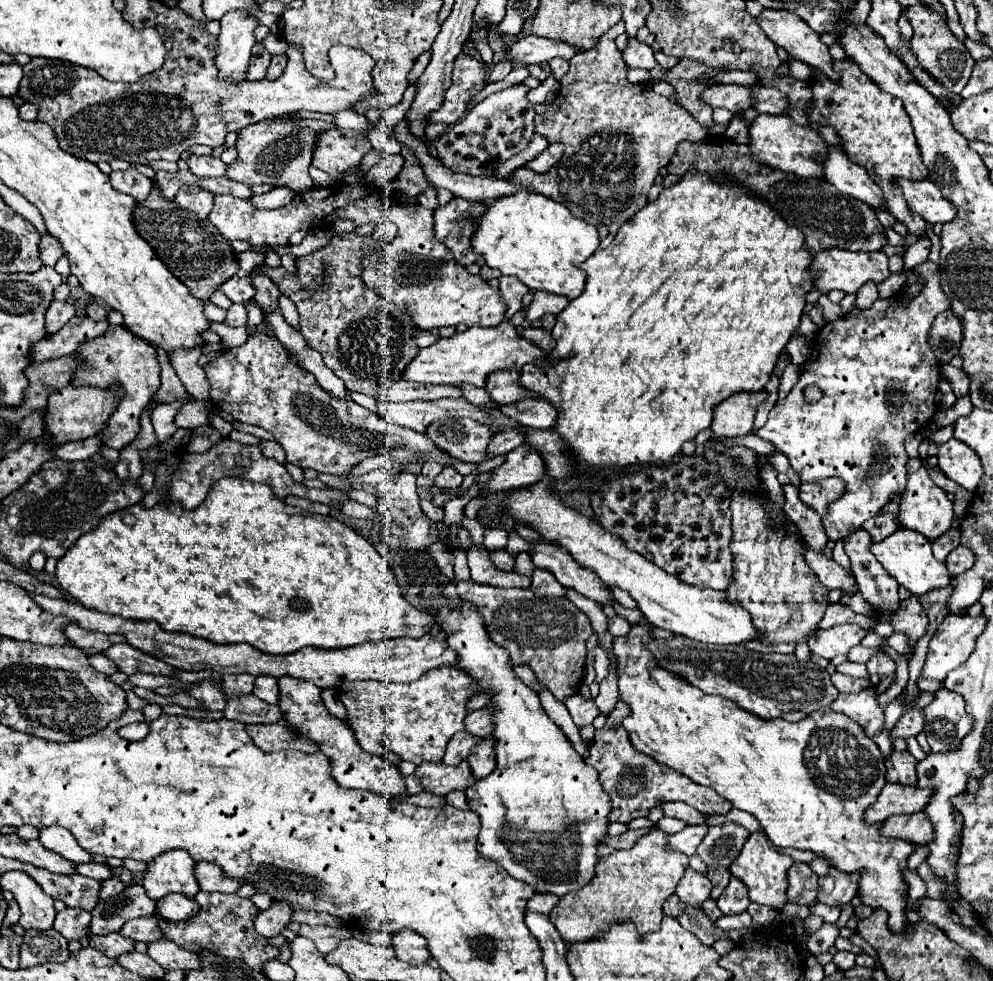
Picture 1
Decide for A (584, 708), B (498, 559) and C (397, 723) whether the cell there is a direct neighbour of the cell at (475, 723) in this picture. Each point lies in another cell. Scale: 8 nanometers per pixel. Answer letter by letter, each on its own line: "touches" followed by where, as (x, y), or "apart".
A: apart
B: apart
C: touches (463, 721)

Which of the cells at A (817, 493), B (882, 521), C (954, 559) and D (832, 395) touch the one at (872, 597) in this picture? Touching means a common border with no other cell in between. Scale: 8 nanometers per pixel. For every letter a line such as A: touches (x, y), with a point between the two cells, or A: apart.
A: apart
B: touches (868, 533)
C: apart
D: touches (851, 531)

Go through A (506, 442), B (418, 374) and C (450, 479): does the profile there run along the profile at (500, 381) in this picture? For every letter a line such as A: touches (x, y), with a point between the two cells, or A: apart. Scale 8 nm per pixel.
A: apart
B: touches (497, 371)
C: apart

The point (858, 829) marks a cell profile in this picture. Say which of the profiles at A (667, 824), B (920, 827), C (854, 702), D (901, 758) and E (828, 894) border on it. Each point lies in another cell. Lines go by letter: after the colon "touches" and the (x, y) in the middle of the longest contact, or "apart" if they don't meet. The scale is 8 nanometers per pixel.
A: apart
B: touches (895, 837)
C: touches (853, 720)
D: touches (885, 771)
E: touches (850, 872)

